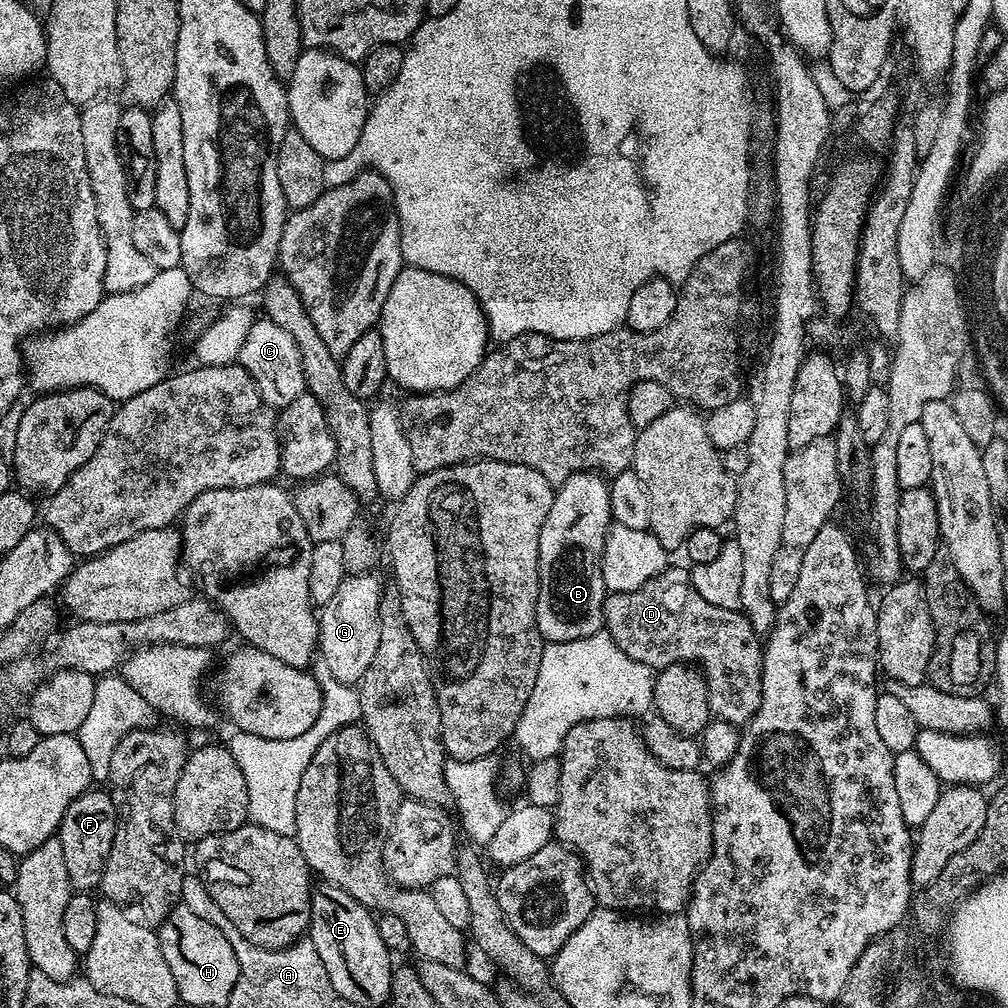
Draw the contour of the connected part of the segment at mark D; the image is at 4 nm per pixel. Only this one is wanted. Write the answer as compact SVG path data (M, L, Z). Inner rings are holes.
M675 566L659 572L653 580L646 582L633 592L614 592L604 598L604 628L614 642L635 662L645 663L653 670L671 664L691 664L704 674L708 683L708 710L717 720L743 726L758 710L762 702L762 658L764 649L761 637L750 626L744 613L739 610L722 610L713 606L694 590L691 575Z

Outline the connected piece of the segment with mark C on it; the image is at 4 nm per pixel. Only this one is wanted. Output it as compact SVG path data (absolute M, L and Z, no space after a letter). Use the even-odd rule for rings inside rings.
M260 318L253 323L250 334L246 334L246 342L242 342L238 362L244 367L246 374L254 378L258 394L273 410L290 406L290 402L305 395L302 354L298 354L294 338L290 338L290 334L286 334L286 330L282 330L282 326L278 326L273 320Z

